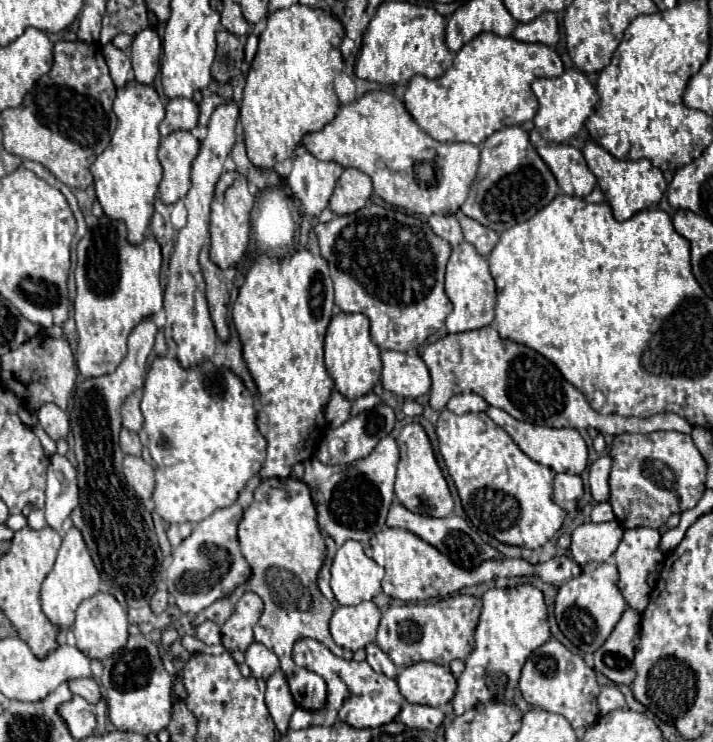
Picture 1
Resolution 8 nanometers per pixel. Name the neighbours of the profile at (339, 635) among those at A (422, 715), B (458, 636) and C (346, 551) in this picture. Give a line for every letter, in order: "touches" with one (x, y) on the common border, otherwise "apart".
A: apart
B: touches (378, 626)
C: touches (356, 604)

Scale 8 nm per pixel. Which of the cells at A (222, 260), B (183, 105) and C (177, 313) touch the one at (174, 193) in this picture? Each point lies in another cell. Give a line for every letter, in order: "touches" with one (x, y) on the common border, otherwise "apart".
A: apart
B: touches (175, 131)
C: touches (190, 171)

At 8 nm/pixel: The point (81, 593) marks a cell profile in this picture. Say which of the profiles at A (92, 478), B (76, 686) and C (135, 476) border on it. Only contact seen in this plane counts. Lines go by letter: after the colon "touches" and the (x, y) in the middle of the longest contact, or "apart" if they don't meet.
A: touches (88, 547)
B: apart
C: apart

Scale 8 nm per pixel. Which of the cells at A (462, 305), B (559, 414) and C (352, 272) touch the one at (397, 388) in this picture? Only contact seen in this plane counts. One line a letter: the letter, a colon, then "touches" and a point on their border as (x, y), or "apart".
A: apart
B: touches (428, 371)
C: touches (397, 351)

